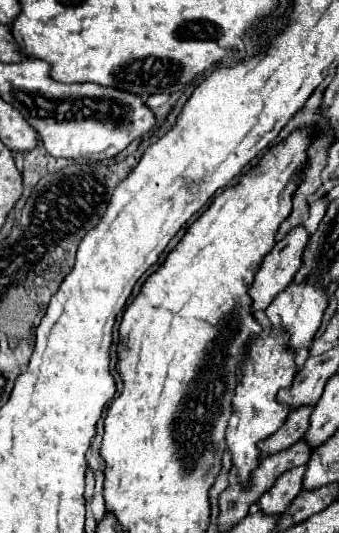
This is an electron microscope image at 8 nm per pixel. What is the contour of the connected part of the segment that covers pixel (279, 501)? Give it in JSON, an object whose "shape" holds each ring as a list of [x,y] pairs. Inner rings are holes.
{"shape":[[[294,467],[280,475],[270,491],[266,491],[260,497],[260,511],[264,515],[278,515],[288,509],[288,505],[294,501],[294,497],[302,491],[302,477],[304,477],[304,467]]]}

